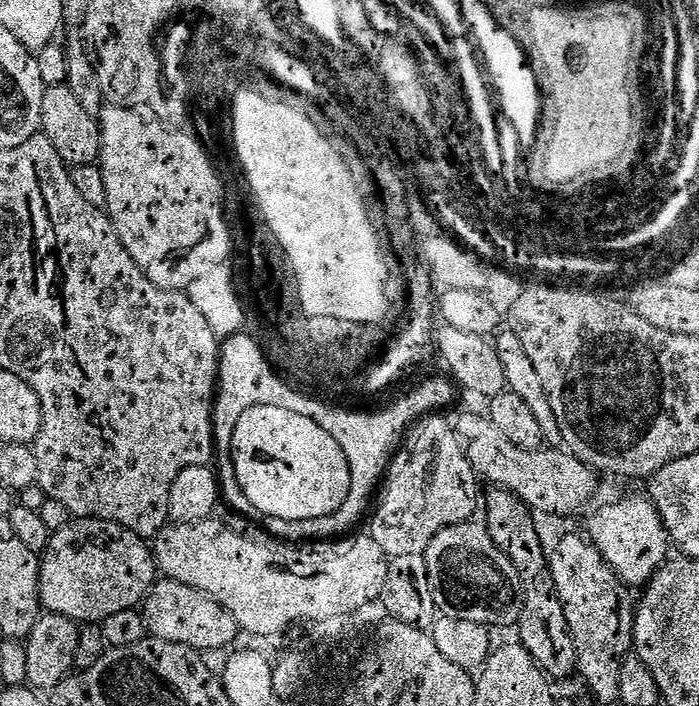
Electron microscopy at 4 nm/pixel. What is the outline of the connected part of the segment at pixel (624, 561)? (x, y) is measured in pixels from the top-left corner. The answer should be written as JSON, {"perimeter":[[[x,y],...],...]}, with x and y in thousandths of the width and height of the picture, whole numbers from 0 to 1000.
{"perimeter":[[[904,703],[900,708],[887,708],[883,714],[870,714],[866,720],[856,721],[841,742],[841,754],[840,758],[854,779],[864,786],[870,800],[898,830],[926,829],[933,814],[959,788],[956,752],[950,749],[947,734],[927,705],[914,708],[913,704]]]}

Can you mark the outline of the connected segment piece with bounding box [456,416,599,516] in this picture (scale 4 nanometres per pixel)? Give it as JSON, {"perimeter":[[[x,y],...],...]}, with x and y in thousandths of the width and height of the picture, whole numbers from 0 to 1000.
{"perimeter":[[[672,589],[658,601],[655,598],[652,608],[668,625],[670,650],[682,673],[694,676],[708,690],[735,698],[760,724],[787,731],[824,731],[848,711],[857,676],[851,664],[818,642],[788,635],[747,637],[694,591]]]}

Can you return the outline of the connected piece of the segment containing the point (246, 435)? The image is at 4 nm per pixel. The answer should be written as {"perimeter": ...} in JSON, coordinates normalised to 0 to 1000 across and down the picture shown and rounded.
{"perimeter":[[[363,575],[361,581],[353,581],[340,596],[340,603],[335,603],[335,618],[332,629],[335,666],[339,667],[340,684],[346,688],[346,698],[352,700],[359,715],[363,717],[366,728],[385,731],[389,737],[413,737],[418,742],[435,742],[439,737],[464,737],[475,734],[494,711],[496,700],[501,697],[501,660],[495,654],[495,643],[489,643],[489,632],[455,603],[443,592],[436,592],[433,586],[421,586],[415,581],[403,581],[403,575]]]}

